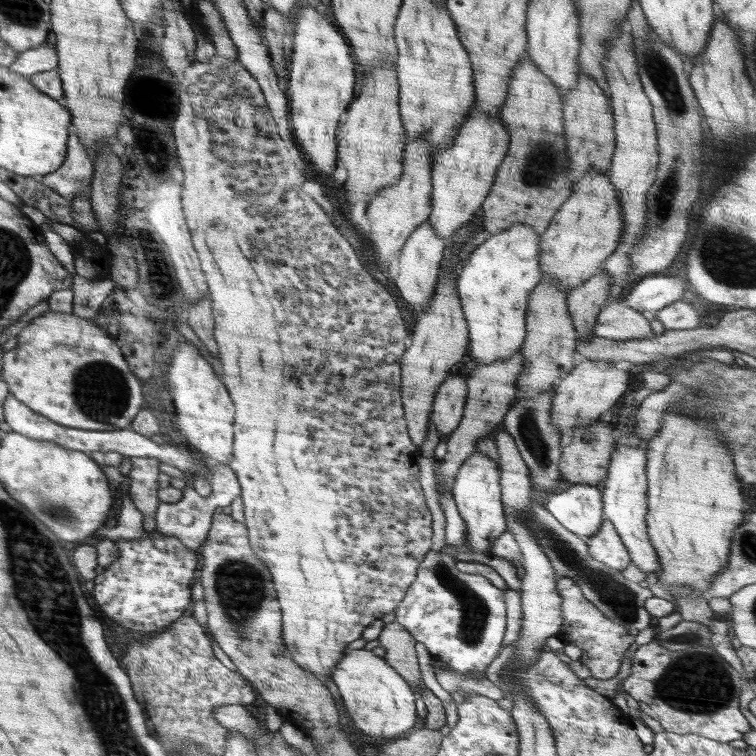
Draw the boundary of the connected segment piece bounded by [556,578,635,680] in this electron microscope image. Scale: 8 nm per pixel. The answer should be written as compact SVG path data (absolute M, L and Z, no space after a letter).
M570 578L557 580L557 592L562 598L561 611L563 624L556 634L564 644L573 644L582 650L579 661L588 667L592 677L600 680L610 680L618 674L624 653L635 642L635 637L628 633L626 628L609 620L600 609L591 604L582 593L582 590Z

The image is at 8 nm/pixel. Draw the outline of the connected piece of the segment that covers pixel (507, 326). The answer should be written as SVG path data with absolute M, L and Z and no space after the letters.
M525 224L490 235L464 261L456 289L468 325L470 354L477 364L510 357L521 350L527 331L528 297L541 279L540 235Z

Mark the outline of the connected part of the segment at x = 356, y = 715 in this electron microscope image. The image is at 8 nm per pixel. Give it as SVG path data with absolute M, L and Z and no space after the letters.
M352 649L336 670L332 670L332 680L337 686L338 699L342 712L348 712L356 728L373 739L389 740L406 734L417 722L415 701L418 694L408 685L384 657L371 650Z

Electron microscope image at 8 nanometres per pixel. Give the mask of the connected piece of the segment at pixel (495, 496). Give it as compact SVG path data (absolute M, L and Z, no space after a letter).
M474 451L460 465L452 492L456 506L466 525L466 545L473 552L490 551L490 543L507 530L503 502L501 501L499 464L482 453Z

